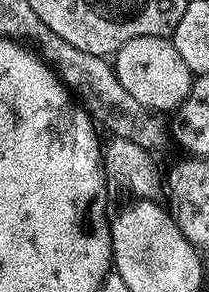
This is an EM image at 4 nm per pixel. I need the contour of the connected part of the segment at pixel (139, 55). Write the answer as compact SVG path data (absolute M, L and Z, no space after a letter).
M134 37L117 46L112 66L125 90L149 111L177 111L190 94L192 74L188 63L180 59L180 51L176 51L173 40L164 37Z

